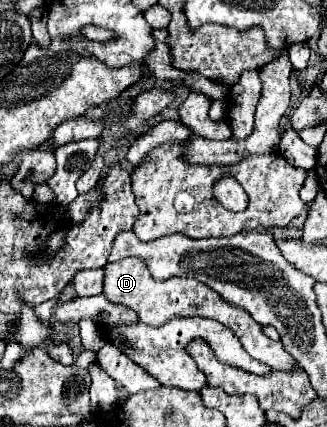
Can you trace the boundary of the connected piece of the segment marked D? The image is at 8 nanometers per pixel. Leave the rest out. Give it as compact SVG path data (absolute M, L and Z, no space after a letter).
M125 258L119 262L109 262L105 264L105 284L103 284L103 294L109 302L113 304L123 304L133 308L139 314L139 320L147 326L163 326L165 322L175 318L187 318L187 316L203 316L203 318L211 318L217 320L221 324L225 324L243 344L245 352L275 368L275 370L289 370L295 366L295 360L291 360L289 354L285 354L285 350L281 348L281 342L273 342L271 338L267 338L261 330L261 326L249 316L247 310L241 310L241 306L229 304L225 302L221 296L217 296L215 290L207 288L205 284L193 280L193 278L169 278L165 282L157 282L151 278L147 266L143 264L141 258Z

